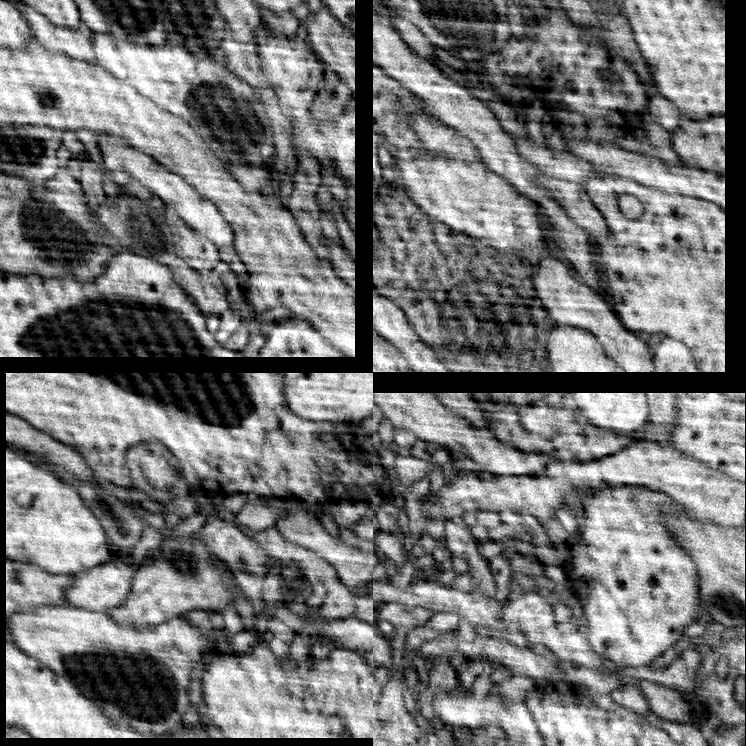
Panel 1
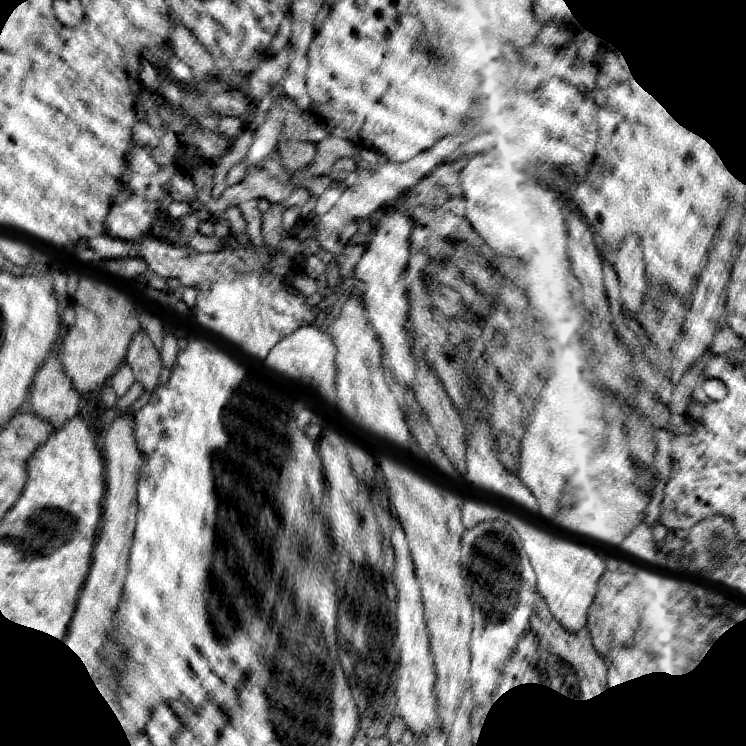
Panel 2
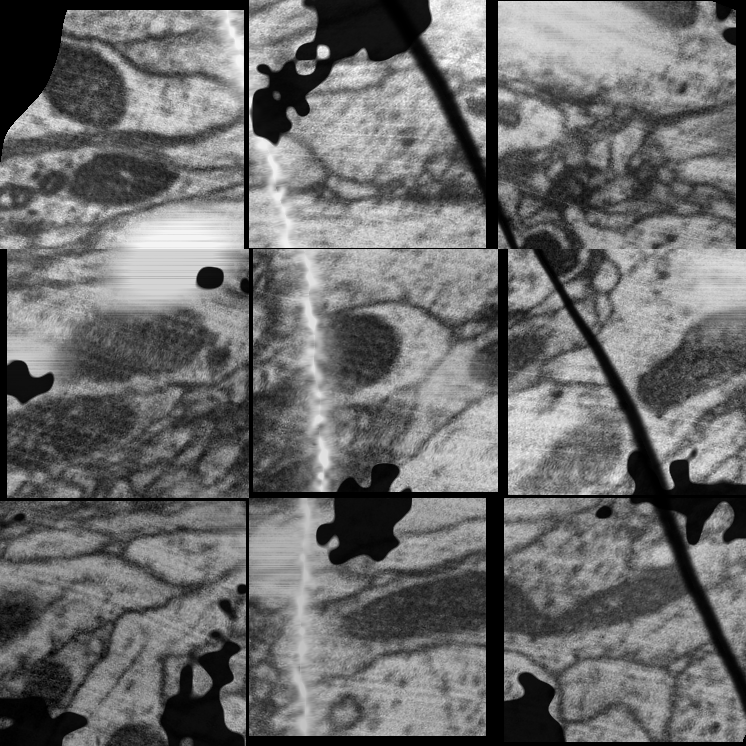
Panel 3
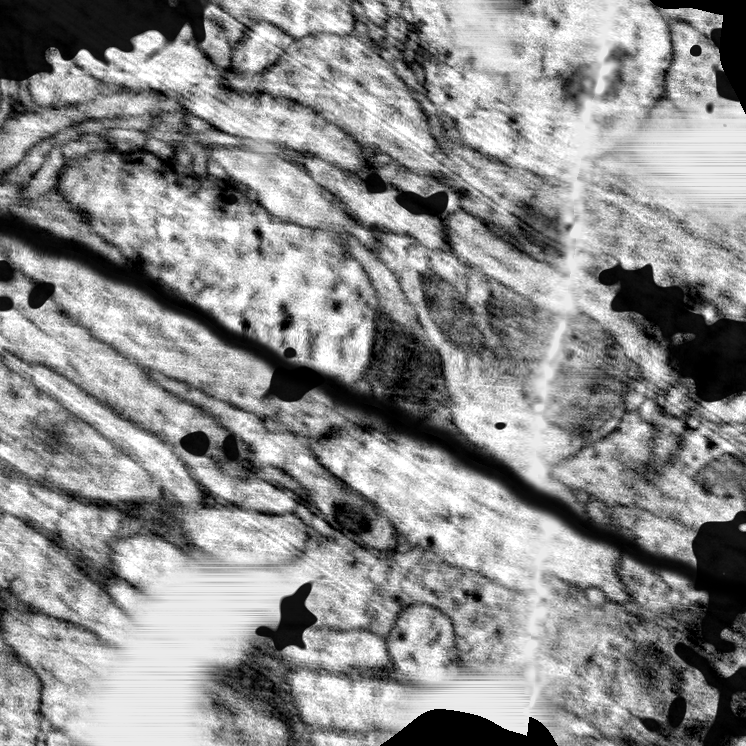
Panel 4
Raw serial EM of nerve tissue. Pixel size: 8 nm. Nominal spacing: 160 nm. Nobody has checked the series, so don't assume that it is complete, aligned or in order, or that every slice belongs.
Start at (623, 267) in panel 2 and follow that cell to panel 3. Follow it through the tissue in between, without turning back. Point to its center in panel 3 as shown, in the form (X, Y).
(660, 554)

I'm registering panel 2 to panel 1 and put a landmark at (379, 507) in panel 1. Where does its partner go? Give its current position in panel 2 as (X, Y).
(248, 297)

